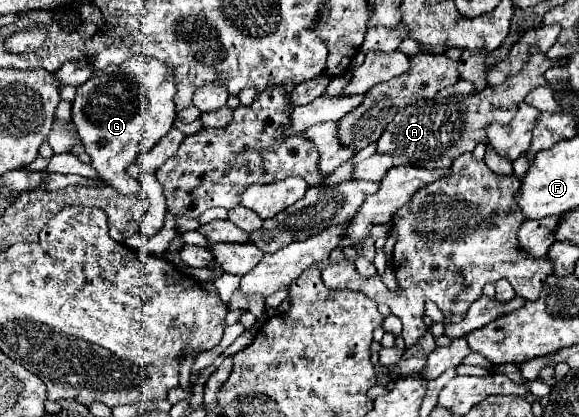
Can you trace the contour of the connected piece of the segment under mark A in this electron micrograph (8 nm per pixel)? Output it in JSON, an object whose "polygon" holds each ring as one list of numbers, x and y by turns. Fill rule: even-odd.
{"polygon":[[530,53,526,67,514,77,508,77,502,85,486,87,482,93,474,89,468,81,458,81,456,85,450,85,442,91,438,91,432,99,420,99,418,103,406,107,402,113,398,113,384,129,382,137,376,141,378,153,388,153,394,157,396,163,424,167,424,169,448,169,454,155,472,151,478,143,486,143,484,127,492,121,498,121,502,125,510,123,514,117,514,111,520,101,524,101,530,87,540,87,548,83,542,79,544,71,550,69,560,61,546,59,544,53]]}

